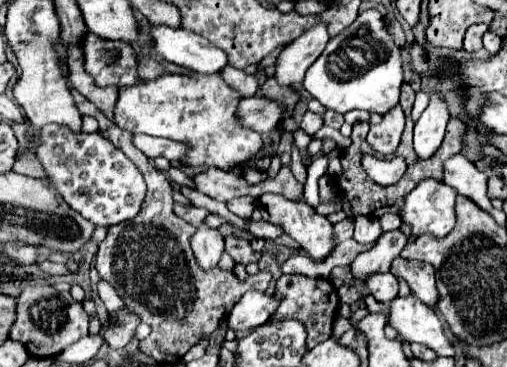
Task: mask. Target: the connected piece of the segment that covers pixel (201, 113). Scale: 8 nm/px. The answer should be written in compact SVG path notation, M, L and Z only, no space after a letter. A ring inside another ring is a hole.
M164 74L158 80L142 82L140 86L120 88L120 96L114 108L114 122L132 134L150 134L188 142L190 150L182 158L184 164L230 170L246 160L256 158L258 150L262 148L262 136L258 132L238 126L238 100L240 94L226 86L218 74L196 74L192 78L182 74ZM144 86L150 88L148 98L152 100L146 100Z

